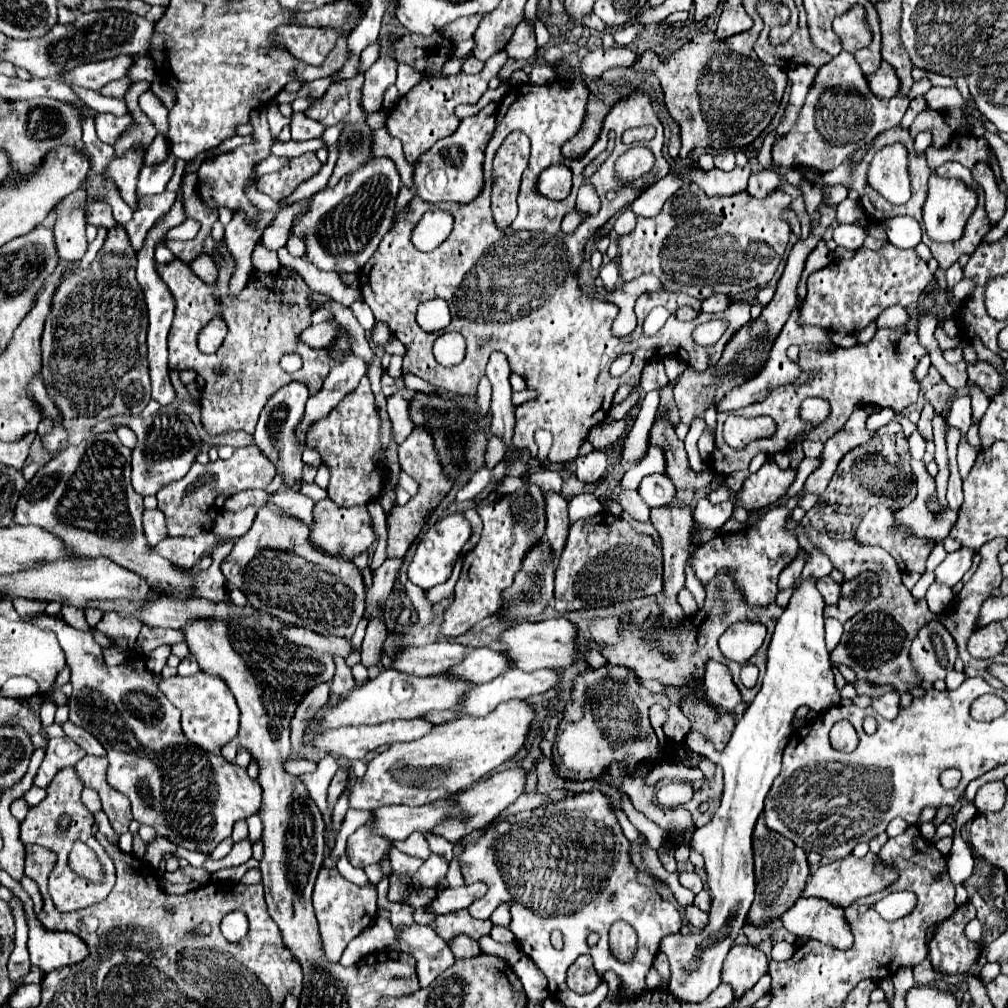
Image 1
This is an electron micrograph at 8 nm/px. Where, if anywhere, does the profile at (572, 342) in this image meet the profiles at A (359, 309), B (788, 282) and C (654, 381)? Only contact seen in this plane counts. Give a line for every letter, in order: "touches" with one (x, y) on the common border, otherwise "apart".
A: touches (368, 306)
B: touches (722, 351)
C: touches (644, 365)

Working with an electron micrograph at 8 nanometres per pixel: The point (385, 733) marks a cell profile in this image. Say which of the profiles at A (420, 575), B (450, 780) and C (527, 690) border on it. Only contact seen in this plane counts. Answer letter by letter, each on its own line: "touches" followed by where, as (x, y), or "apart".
A: apart
B: touches (414, 739)
C: touches (428, 720)

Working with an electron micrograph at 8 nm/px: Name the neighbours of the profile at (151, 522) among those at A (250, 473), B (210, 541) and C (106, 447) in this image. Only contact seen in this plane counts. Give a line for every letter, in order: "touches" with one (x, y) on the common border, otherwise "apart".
A: touches (164, 520)
B: touches (158, 541)
C: touches (142, 528)

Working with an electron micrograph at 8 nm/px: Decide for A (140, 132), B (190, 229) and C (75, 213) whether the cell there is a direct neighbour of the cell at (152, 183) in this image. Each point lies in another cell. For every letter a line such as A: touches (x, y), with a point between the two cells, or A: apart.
A: apart
B: apart
C: apart

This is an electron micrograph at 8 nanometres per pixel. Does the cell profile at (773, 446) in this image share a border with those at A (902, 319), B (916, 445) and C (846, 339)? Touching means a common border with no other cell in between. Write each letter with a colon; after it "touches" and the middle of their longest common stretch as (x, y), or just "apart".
A: touches (895, 328)
B: apart
C: touches (848, 347)

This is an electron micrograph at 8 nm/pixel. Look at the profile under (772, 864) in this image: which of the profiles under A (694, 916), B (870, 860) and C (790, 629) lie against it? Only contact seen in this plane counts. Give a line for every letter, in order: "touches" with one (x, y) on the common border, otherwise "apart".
A: apart
B: touches (805, 884)
C: touches (753, 867)

